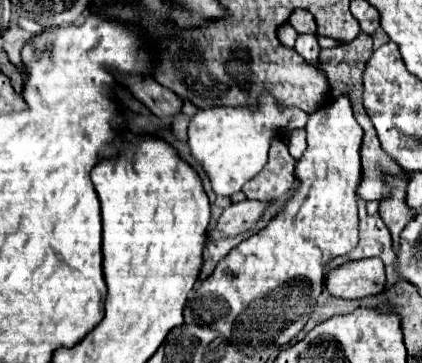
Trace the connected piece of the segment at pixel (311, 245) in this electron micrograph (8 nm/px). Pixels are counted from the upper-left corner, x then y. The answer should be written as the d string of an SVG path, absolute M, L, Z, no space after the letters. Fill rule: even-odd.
M336 97L332 103L320 107L308 117L306 123L308 147L300 161L296 163L296 191L288 199L288 203L266 223L264 229L236 245L214 269L208 279L220 279L218 295L224 299L262 299L278 285L292 279L306 279L312 285L322 285L324 267L338 255L346 255L358 243L358 185L362 179L362 163L360 163L360 147L364 131L354 117L354 109L350 97Z

